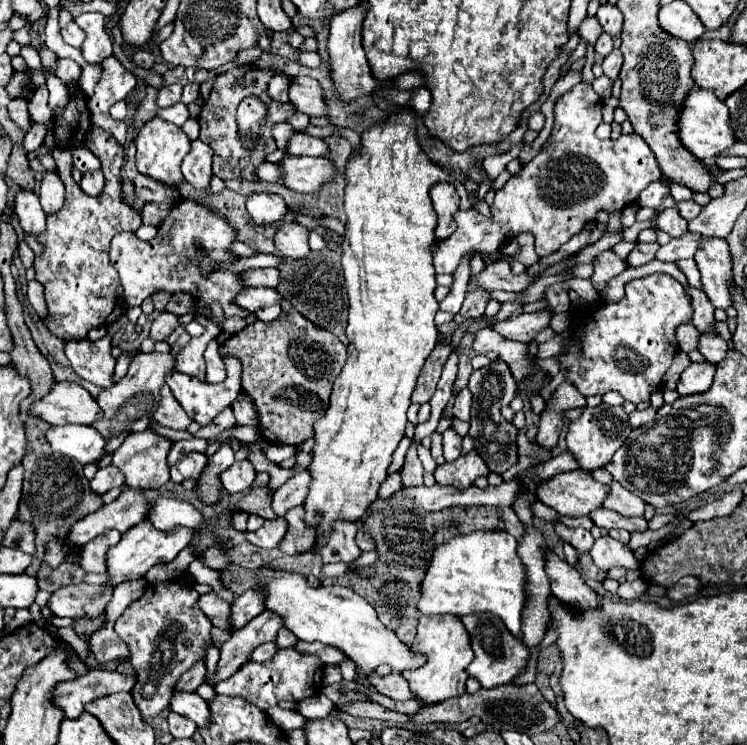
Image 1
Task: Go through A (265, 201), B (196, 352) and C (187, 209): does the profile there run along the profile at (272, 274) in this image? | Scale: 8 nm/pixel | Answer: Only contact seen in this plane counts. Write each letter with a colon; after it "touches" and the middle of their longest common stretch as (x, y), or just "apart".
A: apart
B: apart
C: touches (241, 279)

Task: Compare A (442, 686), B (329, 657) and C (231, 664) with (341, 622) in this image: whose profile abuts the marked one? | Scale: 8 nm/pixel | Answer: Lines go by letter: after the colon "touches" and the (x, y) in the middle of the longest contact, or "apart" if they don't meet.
A: touches (421, 665)
B: touches (326, 645)
C: touches (277, 616)

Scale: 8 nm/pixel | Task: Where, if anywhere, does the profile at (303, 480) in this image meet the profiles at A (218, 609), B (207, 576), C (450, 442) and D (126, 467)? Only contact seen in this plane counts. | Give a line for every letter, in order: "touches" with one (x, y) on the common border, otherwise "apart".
A: apart
B: apart
C: apart
D: apart

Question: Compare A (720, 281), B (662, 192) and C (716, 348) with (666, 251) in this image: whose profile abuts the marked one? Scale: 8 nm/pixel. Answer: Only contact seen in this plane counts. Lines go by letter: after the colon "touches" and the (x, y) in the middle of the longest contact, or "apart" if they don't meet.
A: touches (697, 247)
B: apart
C: apart

